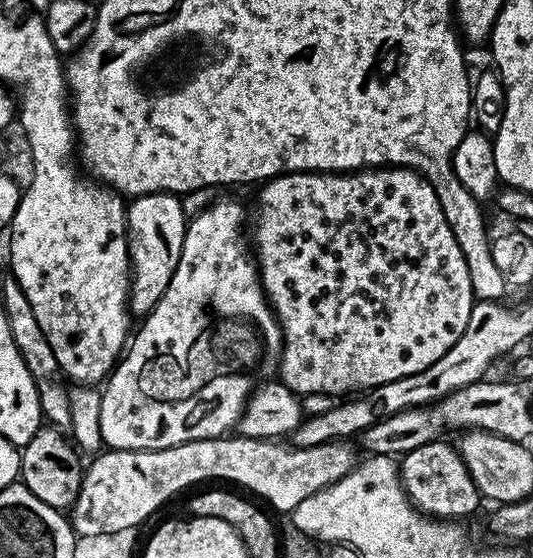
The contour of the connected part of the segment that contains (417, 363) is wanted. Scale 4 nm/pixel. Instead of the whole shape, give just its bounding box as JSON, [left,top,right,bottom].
[252,167,476,397]

